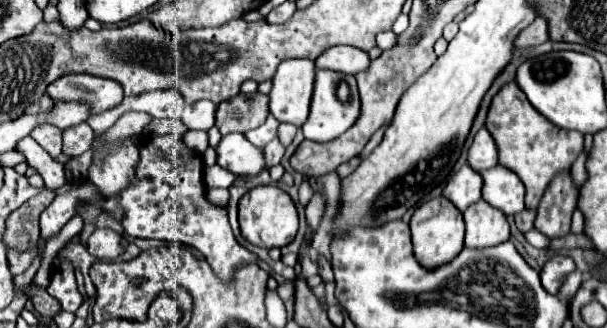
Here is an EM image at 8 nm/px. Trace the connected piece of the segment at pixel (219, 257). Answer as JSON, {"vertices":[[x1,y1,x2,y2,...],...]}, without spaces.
{"vertices":[[179,134,143,136,139,146,139,162,135,166,135,180,113,198,103,196,93,182,81,182,77,188,55,196,55,200,40,215,41,237,55,236,73,216,81,216,79,204,87,202,95,202,97,208,119,220,125,234,131,238,167,240,199,250,209,260,215,274,223,280,231,280,239,266,257,262,257,256,235,240,227,220,227,210,207,200,203,184,203,158,199,152,187,148,183,136]]}

